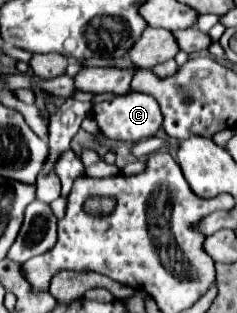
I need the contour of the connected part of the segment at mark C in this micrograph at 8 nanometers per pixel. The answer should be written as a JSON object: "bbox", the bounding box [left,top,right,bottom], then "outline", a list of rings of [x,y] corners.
{"bbox":[93,92,163,142],"outline":[[[129,92],[127,96],[117,96],[111,102],[97,102],[93,106],[93,118],[97,120],[99,130],[105,134],[105,138],[121,142],[139,142],[143,138],[151,138],[163,124],[163,114],[157,100],[141,92]]]}

